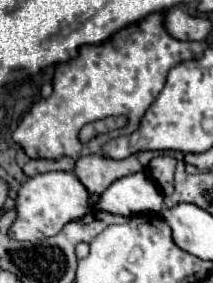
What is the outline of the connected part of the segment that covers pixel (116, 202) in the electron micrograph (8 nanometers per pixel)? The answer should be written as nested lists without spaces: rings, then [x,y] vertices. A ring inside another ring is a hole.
[[[138,172],[112,182],[100,200],[96,202],[98,210],[120,214],[120,216],[134,216],[142,212],[160,212],[164,206],[164,196],[154,186],[154,182]]]

